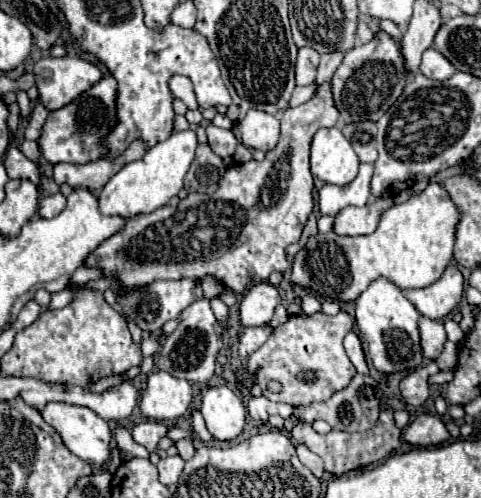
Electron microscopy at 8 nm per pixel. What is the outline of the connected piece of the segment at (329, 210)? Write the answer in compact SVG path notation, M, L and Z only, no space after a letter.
M360 164L358 176L344 186L324 184L320 194L320 212L336 216L346 206L364 206L370 198L370 180L374 164Z

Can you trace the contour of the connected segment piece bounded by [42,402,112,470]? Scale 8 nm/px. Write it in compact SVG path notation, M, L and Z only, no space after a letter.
M52 402L52 404L46 404L42 408L42 416L62 436L66 448L72 454L76 454L80 460L88 462L94 470L100 470L102 464L110 458L110 440L112 440L110 426L106 420L96 416L96 412L92 412L90 408L70 406L64 402Z

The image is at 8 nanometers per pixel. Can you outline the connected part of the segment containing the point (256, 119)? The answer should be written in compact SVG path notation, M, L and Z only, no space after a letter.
M250 110L244 120L238 124L238 130L242 134L242 144L246 148L256 148L262 152L272 150L278 144L280 136L280 122L276 116Z

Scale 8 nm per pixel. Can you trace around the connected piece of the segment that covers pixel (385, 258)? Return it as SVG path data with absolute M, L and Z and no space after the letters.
M432 182L422 194L386 210L374 234L338 236L336 232L310 236L292 262L292 284L318 296L354 302L370 282L386 278L402 290L426 288L434 284L452 260L454 234L460 212L448 198L448 192Z

